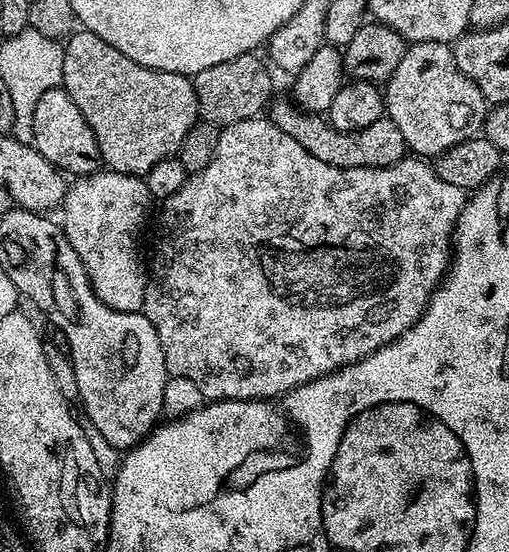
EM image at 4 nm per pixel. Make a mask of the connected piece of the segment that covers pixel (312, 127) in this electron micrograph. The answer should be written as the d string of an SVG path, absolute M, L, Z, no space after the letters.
M289 97L286 98L269 103L270 121L280 128L280 132L288 132L288 136L292 136L300 148L312 152L316 160L324 160L324 164L332 164L336 168L384 168L395 166L401 158L407 157L404 135L388 117L383 116L376 120L376 124L368 124L368 128L363 130L337 130L321 113L310 113Z

